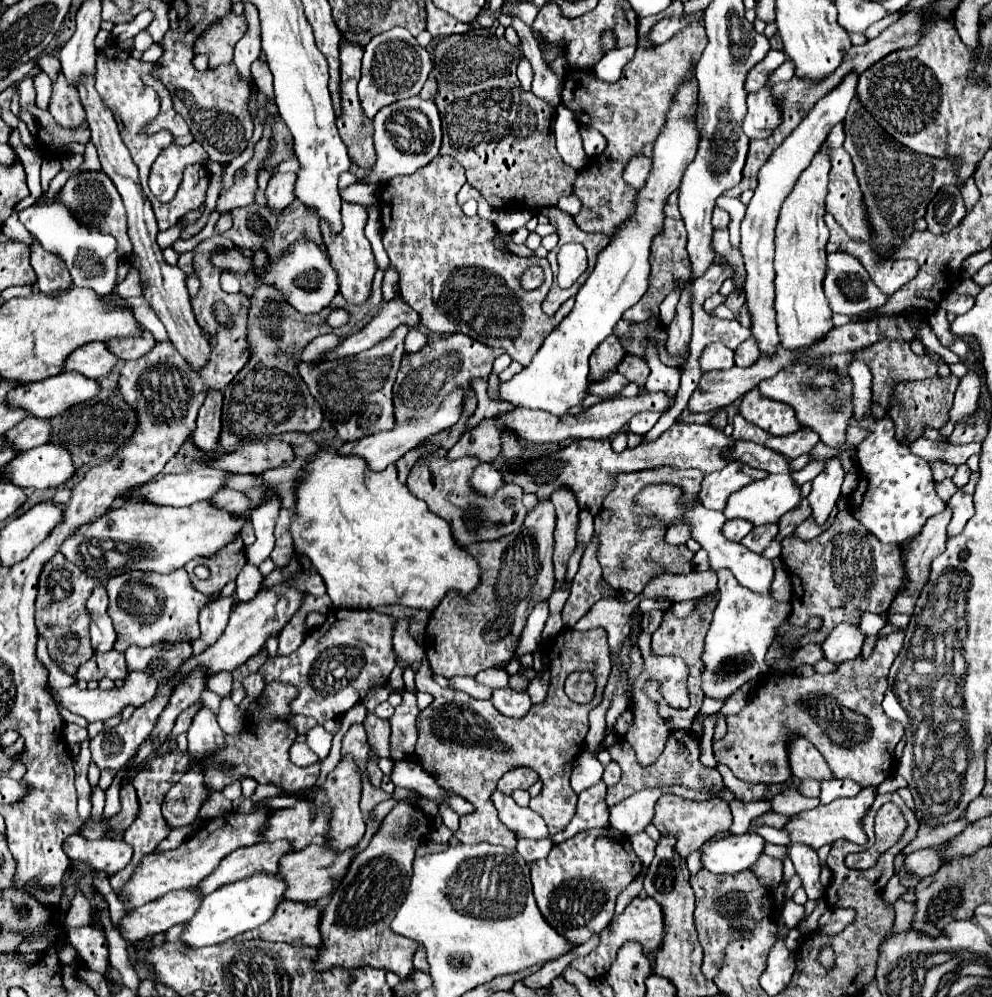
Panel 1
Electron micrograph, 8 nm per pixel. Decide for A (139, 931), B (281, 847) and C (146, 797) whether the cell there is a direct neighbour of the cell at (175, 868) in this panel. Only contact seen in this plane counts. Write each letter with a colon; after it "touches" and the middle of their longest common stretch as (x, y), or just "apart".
A: touches (159, 897)
B: touches (225, 856)
C: touches (133, 869)

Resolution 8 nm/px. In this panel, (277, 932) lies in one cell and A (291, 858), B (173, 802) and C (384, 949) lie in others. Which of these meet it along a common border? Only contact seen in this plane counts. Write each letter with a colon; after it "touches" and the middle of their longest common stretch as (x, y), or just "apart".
A: touches (295, 901)
B: apart
C: touches (319, 928)

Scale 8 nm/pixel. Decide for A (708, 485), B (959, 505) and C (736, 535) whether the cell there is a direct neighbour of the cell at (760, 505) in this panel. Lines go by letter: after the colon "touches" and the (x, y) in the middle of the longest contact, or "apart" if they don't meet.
A: touches (741, 488)
B: apart
C: touches (743, 519)

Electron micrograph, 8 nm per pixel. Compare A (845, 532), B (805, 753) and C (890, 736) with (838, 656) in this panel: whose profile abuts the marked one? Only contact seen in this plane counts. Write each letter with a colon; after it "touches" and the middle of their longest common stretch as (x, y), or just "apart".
A: touches (837, 625)
B: apart
C: touches (848, 660)

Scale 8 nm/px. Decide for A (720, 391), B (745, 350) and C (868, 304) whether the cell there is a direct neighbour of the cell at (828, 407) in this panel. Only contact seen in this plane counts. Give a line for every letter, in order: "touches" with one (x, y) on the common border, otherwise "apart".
A: touches (776, 373)
B: apart
C: apart

